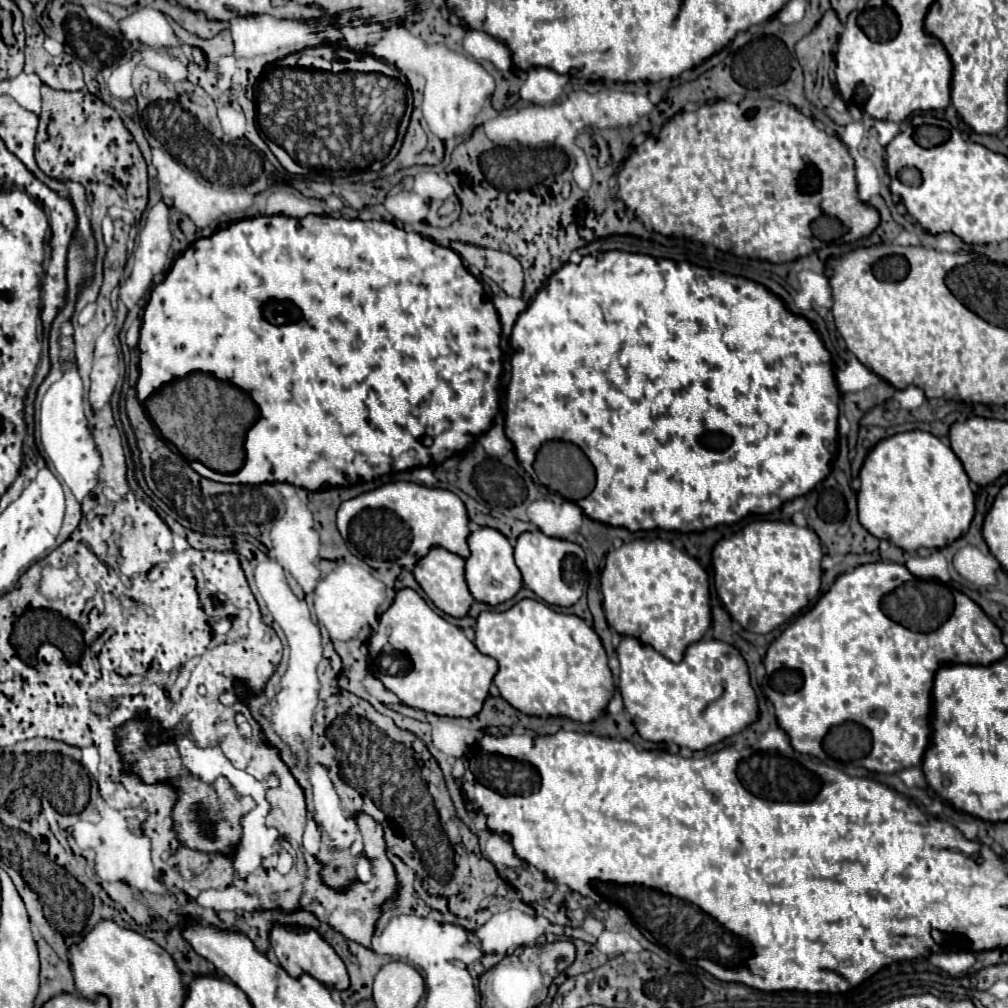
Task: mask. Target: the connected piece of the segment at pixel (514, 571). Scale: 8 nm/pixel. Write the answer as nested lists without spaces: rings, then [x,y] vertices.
[[[480,527],[470,533],[468,545],[472,555],[466,559],[466,583],[472,597],[492,607],[510,601],[522,587],[522,575],[514,563],[514,549],[510,541],[498,529]]]

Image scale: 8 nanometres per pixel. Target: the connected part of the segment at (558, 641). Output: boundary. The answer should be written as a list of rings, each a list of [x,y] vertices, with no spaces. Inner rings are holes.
[[[522,599],[504,613],[480,613],[476,621],[476,649],[498,661],[500,671],[494,677],[500,695],[520,713],[532,717],[568,717],[578,723],[592,723],[606,713],[614,697],[616,683],[608,667],[608,655],[596,631],[576,615],[552,611],[546,603]]]

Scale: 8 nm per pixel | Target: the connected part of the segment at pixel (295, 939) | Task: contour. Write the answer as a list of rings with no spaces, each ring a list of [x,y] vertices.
[[[274,927],[270,939],[272,939],[272,949],[280,961],[280,967],[288,975],[300,977],[308,973],[322,985],[338,991],[344,991],[350,987],[350,979],[342,959],[336,955],[336,951],[332,951],[332,947],[328,947],[328,943],[324,943],[324,939],[320,939],[320,935],[316,935],[316,931],[302,929],[302,927]]]

